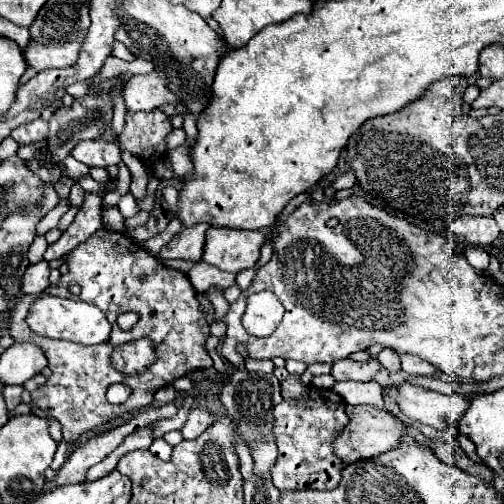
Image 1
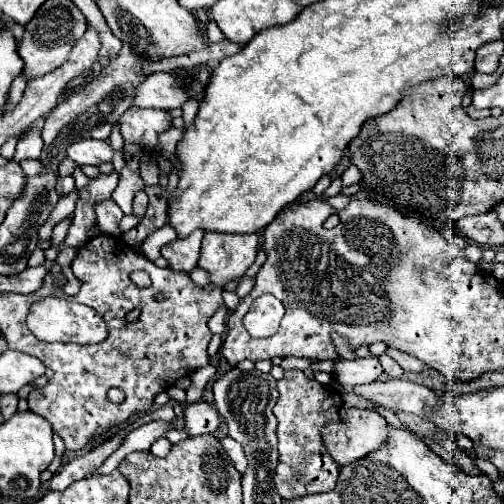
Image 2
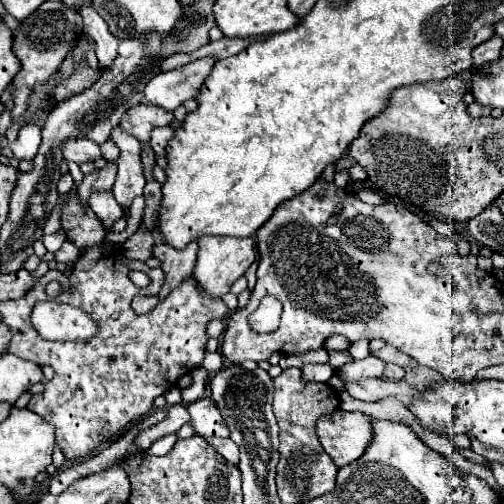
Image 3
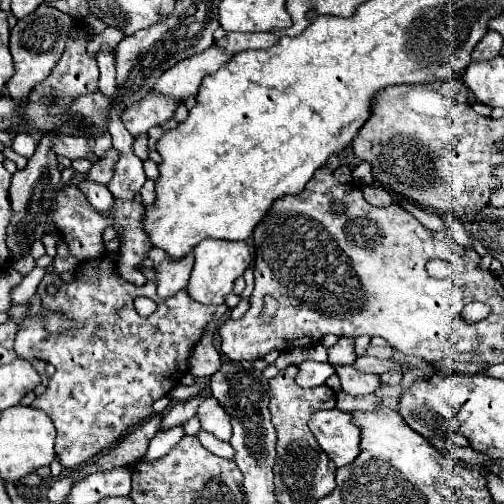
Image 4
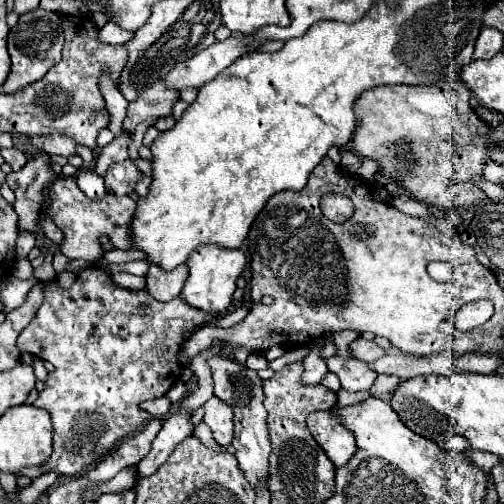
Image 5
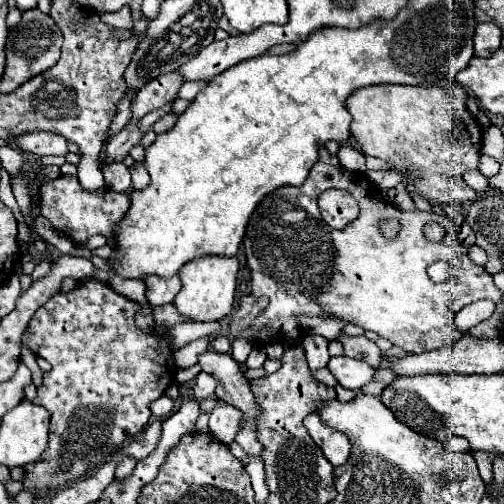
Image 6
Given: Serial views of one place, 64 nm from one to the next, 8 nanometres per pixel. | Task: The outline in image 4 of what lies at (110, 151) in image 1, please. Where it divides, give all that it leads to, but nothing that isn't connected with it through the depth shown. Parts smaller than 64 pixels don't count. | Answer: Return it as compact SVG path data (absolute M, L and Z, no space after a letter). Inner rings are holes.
M58 136L52 142L52 150L68 160L88 158L88 154L92 154L92 146L88 138L80 138L80 136Z

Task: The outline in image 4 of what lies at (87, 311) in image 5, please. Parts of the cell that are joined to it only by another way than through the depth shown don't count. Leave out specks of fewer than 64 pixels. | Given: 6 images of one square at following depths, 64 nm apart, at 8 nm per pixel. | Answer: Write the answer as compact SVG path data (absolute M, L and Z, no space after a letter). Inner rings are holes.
M104 252L92 260L84 260L74 270L74 280L62 288L58 288L56 296L46 294L48 284L40 284L36 294L40 296L42 304L70 314L76 322L84 324L84 330L62 334L62 336L50 336L38 316L28 314L28 306L10 306L8 318L18 324L18 334L14 340L14 352L18 358L24 360L44 360L56 368L56 374L50 378L46 392L36 396L32 402L34 408L42 410L56 426L56 456L60 458L64 468L76 470L80 464L88 464L94 456L98 456L102 450L114 446L134 424L140 420L146 420L154 414L152 404L166 396L184 374L190 370L190 358L194 354L194 348L198 340L204 334L204 328L208 322L220 322L222 316L228 312L226 304L200 304L188 296L188 290L180 290L176 296L170 296L168 300L160 300L156 296L156 270L142 268L146 276L144 286L134 286L128 280L124 280L118 272L118 256L114 252ZM134 296L148 296L154 298L158 304L156 312L150 316L140 316L134 310Z

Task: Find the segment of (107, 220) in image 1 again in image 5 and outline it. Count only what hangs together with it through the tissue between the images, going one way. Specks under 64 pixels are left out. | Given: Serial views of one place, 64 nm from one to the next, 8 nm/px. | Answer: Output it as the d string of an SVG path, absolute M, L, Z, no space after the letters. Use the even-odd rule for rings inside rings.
M80 170L78 172L78 188L92 200L102 200L108 192L104 188L102 176L98 176L94 170Z

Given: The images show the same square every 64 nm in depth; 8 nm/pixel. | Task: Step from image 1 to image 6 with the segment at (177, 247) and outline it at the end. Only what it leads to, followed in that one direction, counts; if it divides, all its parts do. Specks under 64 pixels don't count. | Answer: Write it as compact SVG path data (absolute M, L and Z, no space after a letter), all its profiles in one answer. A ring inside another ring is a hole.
M146 276L144 278L146 284L146 298L150 304L168 304L174 302L176 294L182 288L180 276L170 276L170 278L162 278L162 276Z

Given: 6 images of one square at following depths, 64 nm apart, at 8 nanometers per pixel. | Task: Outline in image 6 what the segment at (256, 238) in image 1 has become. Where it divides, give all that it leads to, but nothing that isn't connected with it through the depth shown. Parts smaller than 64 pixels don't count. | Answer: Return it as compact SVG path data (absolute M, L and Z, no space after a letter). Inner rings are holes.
M198 256L196 260L184 264L184 268L180 270L182 290L174 300L178 312L194 322L222 320L224 316L228 316L234 304L238 270L240 262L236 256Z

